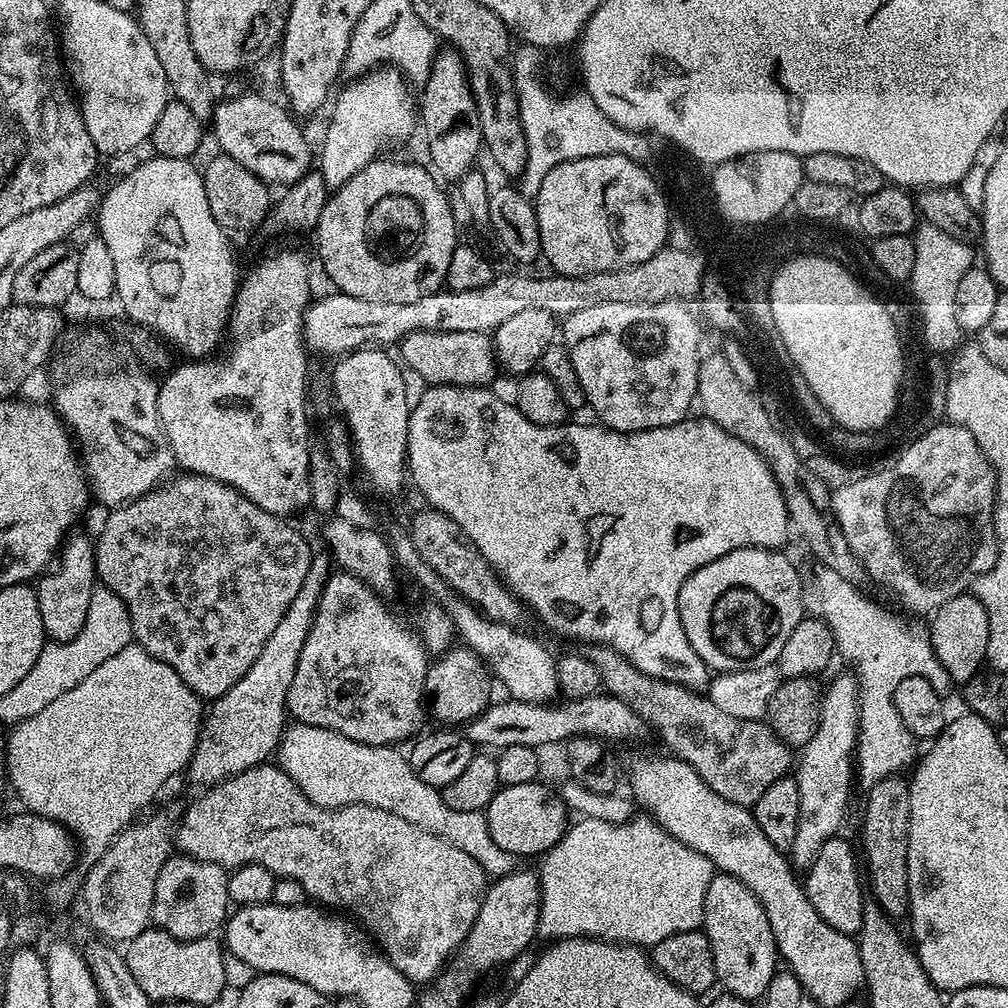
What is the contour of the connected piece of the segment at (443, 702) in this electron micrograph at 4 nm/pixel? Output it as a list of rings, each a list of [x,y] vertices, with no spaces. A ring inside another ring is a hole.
[[[453,646],[439,658],[428,665],[428,673],[424,679],[424,699],[427,711],[444,726],[463,726],[478,714],[488,709],[488,665],[474,654],[467,646]]]

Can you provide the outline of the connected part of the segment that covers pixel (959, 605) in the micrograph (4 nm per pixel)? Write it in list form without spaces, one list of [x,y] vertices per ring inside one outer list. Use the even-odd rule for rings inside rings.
[[[971,591],[961,592],[959,596],[950,598],[950,602],[942,602],[942,606],[938,606],[935,612],[931,613],[929,620],[932,621],[930,621],[928,624],[928,636],[926,632],[926,640],[927,643],[928,640],[930,643],[932,643],[932,652],[934,655],[936,655],[937,662],[940,663],[942,667],[944,667],[945,674],[948,675],[949,678],[957,684],[957,686],[963,686],[970,683],[970,681],[974,679],[975,676],[977,676],[978,673],[981,671],[980,663],[983,665],[988,658],[988,642],[990,640],[990,618],[986,614],[986,606],[982,606],[982,602],[978,602],[978,598],[972,595]]]

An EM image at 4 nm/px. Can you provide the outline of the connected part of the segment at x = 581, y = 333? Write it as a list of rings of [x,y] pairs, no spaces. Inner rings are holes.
[[[667,300],[657,304],[631,304],[630,302],[602,302],[602,306],[590,306],[586,310],[578,310],[573,316],[567,317],[562,324],[562,343],[568,349],[570,362],[574,362],[574,370],[578,374],[578,382],[582,382],[584,399],[587,407],[596,411],[595,419],[605,428],[613,432],[641,432],[642,430],[654,430],[662,426],[677,424],[685,419],[688,412],[697,403],[696,391],[698,390],[698,374],[700,373],[700,324],[702,320],[688,309],[689,305],[683,300]]]

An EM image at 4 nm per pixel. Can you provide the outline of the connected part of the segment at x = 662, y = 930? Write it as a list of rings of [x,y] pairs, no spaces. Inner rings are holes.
[[[644,814],[620,825],[585,818],[576,821],[565,831],[563,838],[538,860],[538,932],[541,937],[549,936],[547,939],[555,942],[583,936],[618,944],[651,946],[662,942],[662,938],[670,938],[670,934],[694,932],[703,925],[706,890],[714,869],[705,856],[698,854],[698,850],[690,850],[690,846],[678,842],[678,838],[665,832],[661,824]]]

